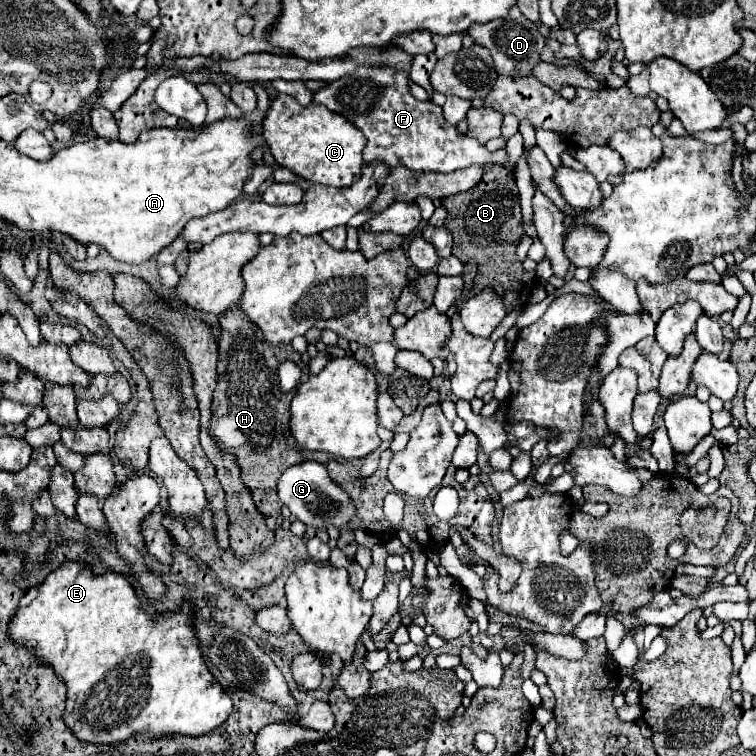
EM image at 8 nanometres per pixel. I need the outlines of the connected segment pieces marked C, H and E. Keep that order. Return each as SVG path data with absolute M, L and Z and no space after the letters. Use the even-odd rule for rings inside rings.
M279 93L271 101L271 107L261 123L261 137L265 139L277 165L287 167L311 185L331 185L341 189L353 185L361 177L361 151L365 147L363 133L347 123L343 115L331 113L323 105L311 103L303 107L293 97Z
M235 307L227 309L221 317L221 341L219 341L219 379L213 397L213 419L211 419L211 437L217 445L233 453L241 465L243 483L251 489L257 509L267 517L279 517L283 503L275 493L275 485L283 471L299 461L303 455L287 447L287 425L289 425L289 401L295 391L283 393L277 379L277 367L283 361L295 361L303 375L309 375L307 365L301 355L291 349L291 345L273 347L263 341L259 327ZM235 441L249 441L241 447L235 447Z
M65 563L45 577L37 597L29 605L17 609L9 625L9 637L15 645L33 649L35 659L51 665L55 675L65 681L67 707L63 721L79 741L111 745L137 733L147 733L151 739L171 735L197 737L221 725L231 715L233 703L203 661L191 613L193 607L183 603L173 615L149 615L121 573L93 575L85 565Z

